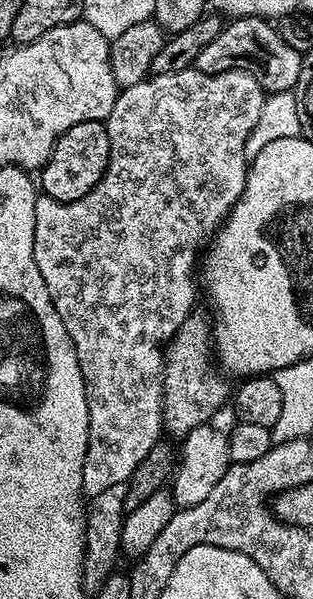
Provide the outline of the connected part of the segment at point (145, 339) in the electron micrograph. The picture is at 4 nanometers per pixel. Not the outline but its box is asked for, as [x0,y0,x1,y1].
[33,66,265,497]

